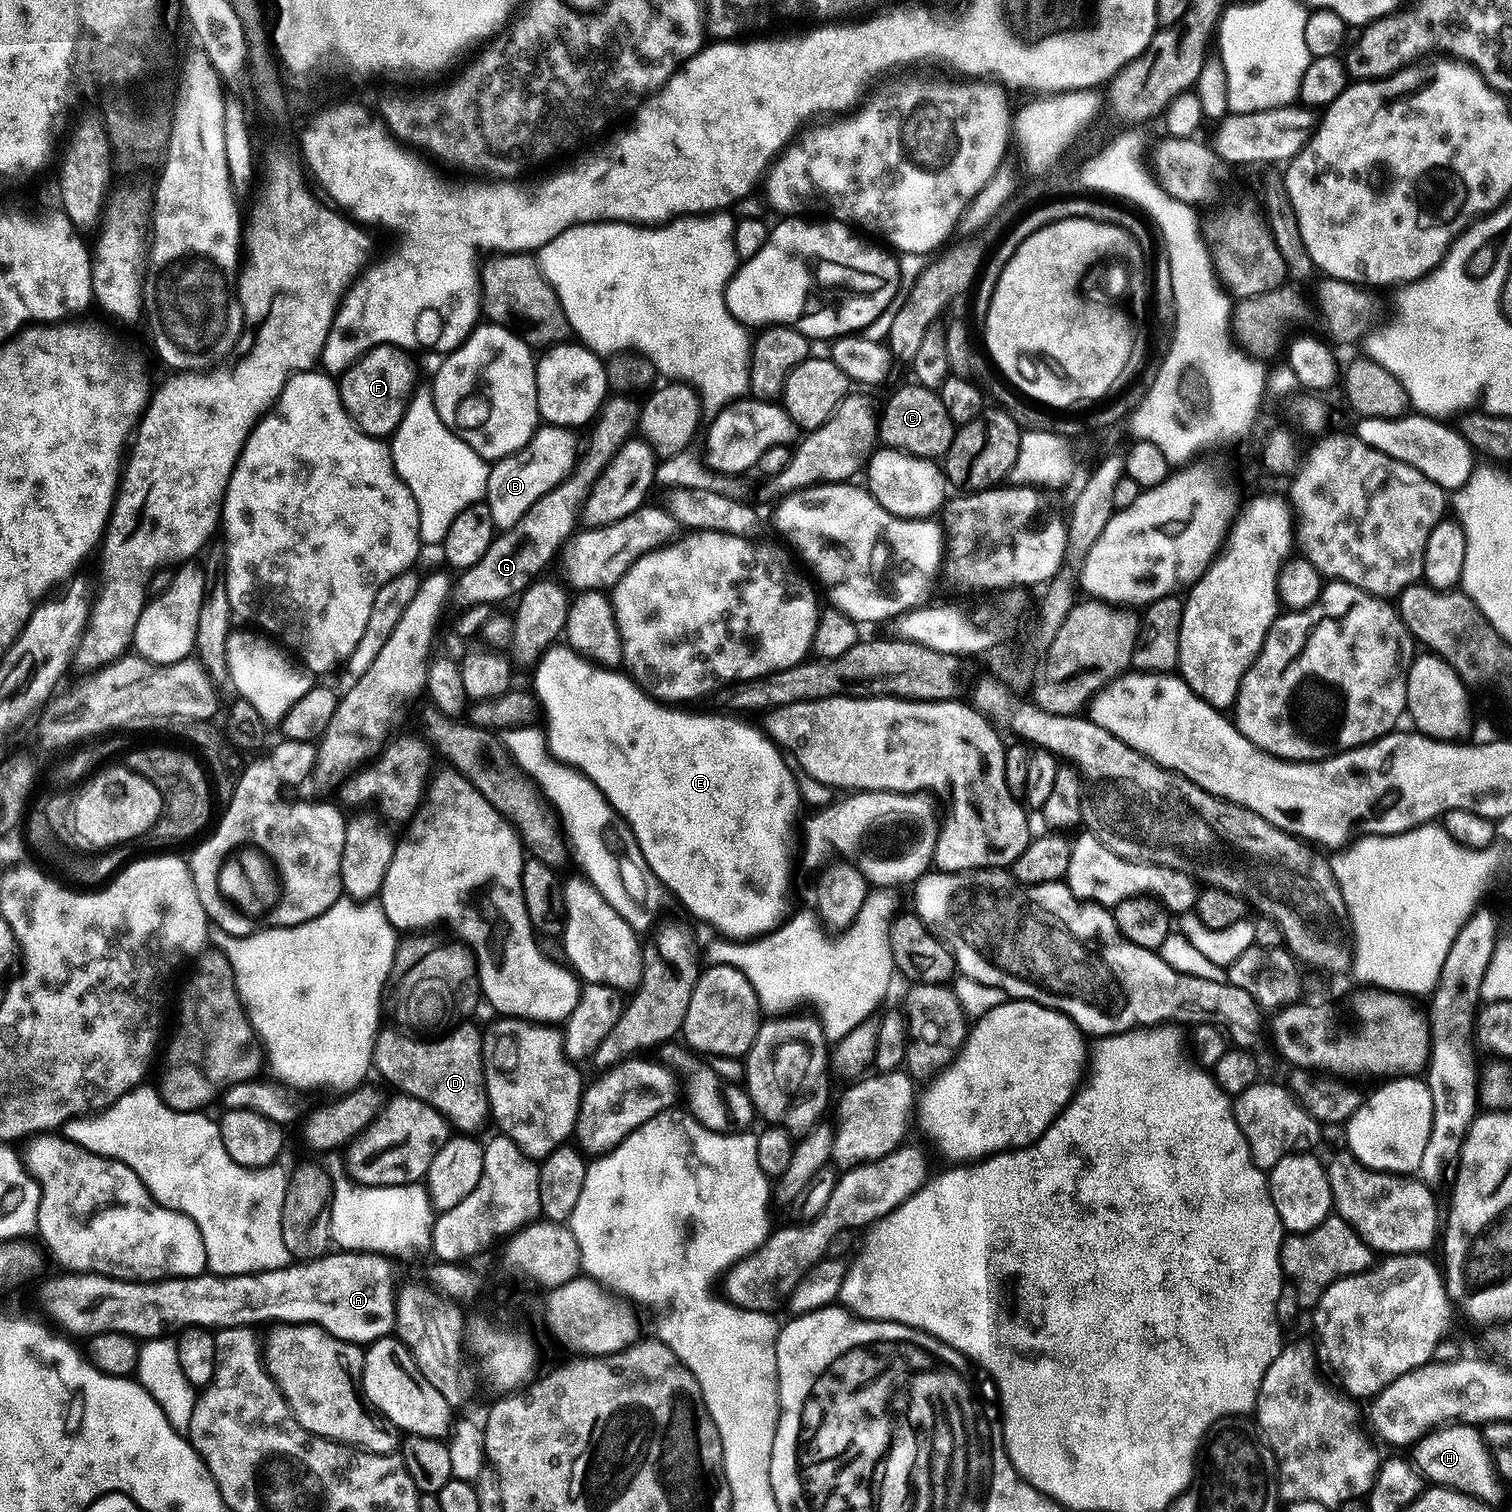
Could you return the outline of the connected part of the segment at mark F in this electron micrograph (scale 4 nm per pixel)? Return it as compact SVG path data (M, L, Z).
M380 344L352 363L339 377L338 387L344 408L352 421L368 436L391 437L402 422L408 401L417 387L416 372L408 356L411 355L405 349Z

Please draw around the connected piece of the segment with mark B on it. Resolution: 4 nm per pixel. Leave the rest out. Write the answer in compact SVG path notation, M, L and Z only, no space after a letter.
M542 424L524 449L491 465L485 499L499 531L505 532L514 527L538 498L545 496L573 471L578 455L575 436L577 435L571 429Z

